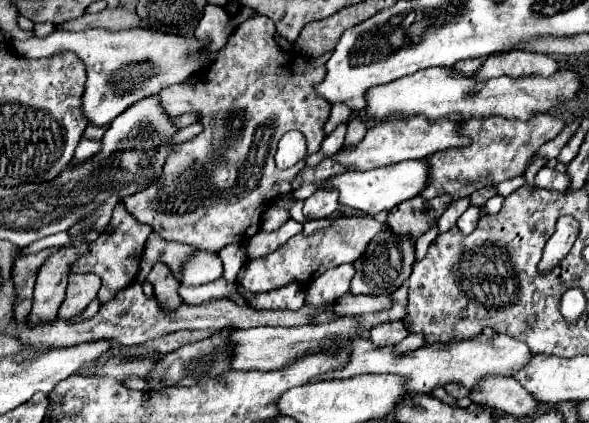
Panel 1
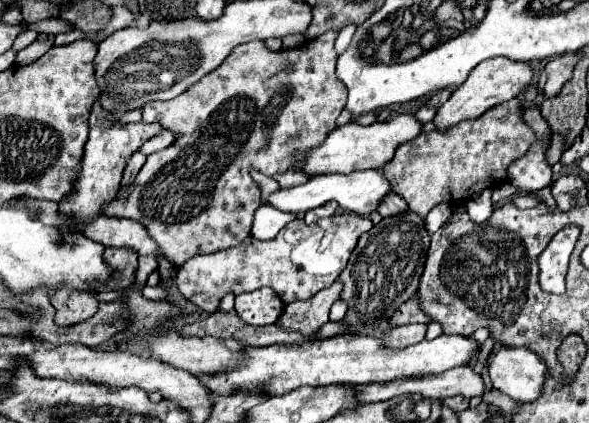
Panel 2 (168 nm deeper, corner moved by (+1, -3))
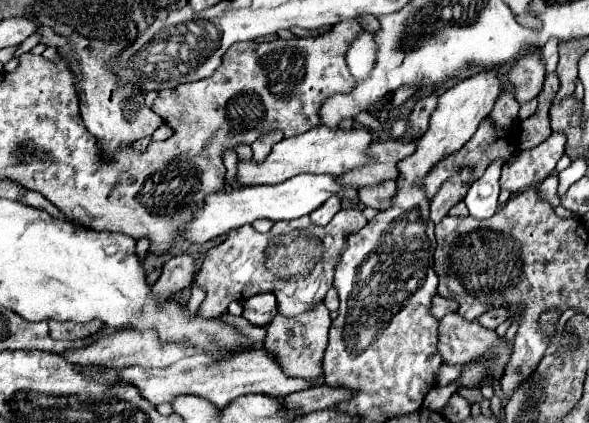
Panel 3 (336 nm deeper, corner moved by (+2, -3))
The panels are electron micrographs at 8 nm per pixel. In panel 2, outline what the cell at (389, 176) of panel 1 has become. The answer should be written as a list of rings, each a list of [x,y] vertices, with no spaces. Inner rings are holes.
[[[367,169],[367,171],[355,171],[349,175],[315,175],[309,179],[305,185],[297,185],[291,189],[279,189],[269,197],[271,207],[279,211],[289,211],[289,213],[305,213],[309,209],[321,207],[327,201],[337,201],[343,211],[357,213],[363,217],[369,217],[377,207],[383,203],[385,195],[393,193],[393,187],[389,179],[385,179],[381,169]]]

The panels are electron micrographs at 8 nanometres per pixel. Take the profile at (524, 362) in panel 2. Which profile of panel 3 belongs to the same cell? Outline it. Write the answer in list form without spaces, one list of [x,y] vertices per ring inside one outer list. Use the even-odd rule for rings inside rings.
[[[448,313],[440,319],[440,329],[438,329],[438,353],[442,355],[444,363],[448,365],[462,365],[466,367],[472,361],[486,361],[492,369],[492,379],[498,379],[498,375],[504,371],[506,363],[510,361],[510,349],[496,335],[496,331],[484,329],[478,321],[464,321],[458,313]]]

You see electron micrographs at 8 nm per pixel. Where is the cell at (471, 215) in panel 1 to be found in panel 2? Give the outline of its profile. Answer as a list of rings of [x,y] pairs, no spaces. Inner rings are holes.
[[[485,189],[477,195],[473,195],[467,203],[467,213],[473,219],[473,223],[483,223],[491,217],[493,213],[493,203],[491,203],[491,189]]]

